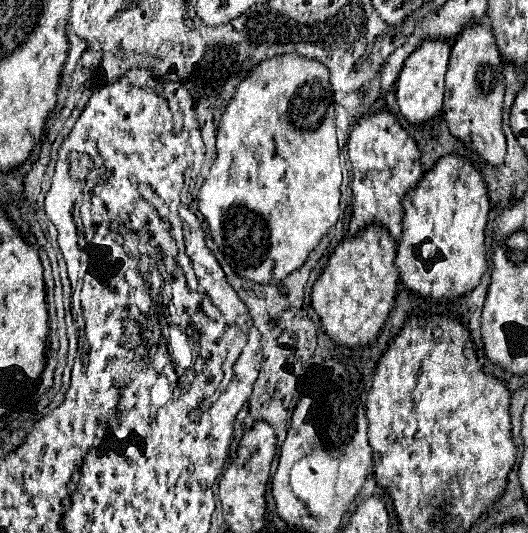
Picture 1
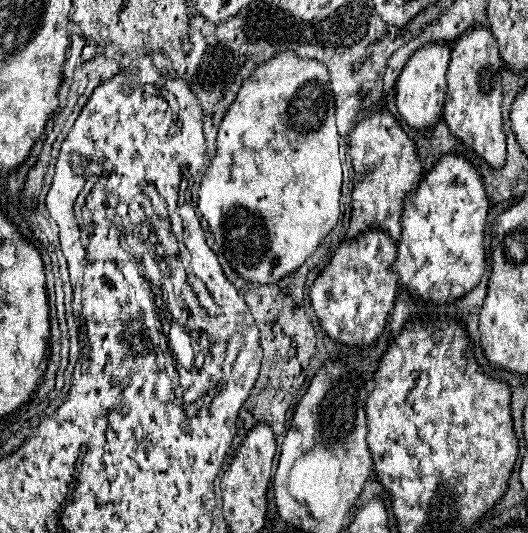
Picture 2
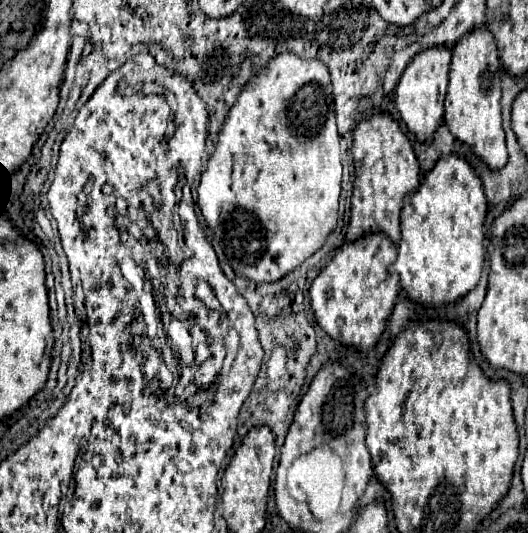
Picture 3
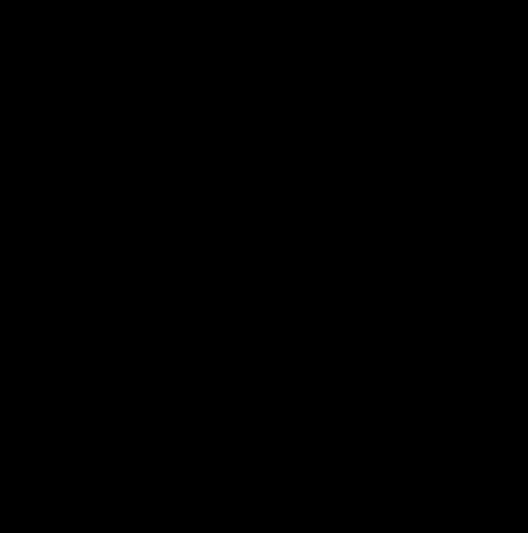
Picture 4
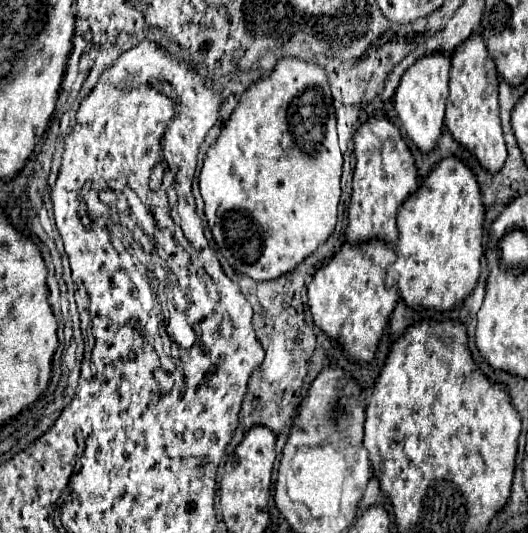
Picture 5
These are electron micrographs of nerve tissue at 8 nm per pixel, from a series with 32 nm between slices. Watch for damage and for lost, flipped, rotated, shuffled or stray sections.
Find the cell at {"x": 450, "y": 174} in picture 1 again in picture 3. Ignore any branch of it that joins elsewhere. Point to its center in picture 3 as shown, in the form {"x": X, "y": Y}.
{"x": 441, "y": 250}

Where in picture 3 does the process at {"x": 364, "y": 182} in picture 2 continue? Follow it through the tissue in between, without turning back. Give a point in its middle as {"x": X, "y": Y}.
{"x": 386, "y": 170}

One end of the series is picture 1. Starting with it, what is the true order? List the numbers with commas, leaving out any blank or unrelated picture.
1, 2, 3, 5

